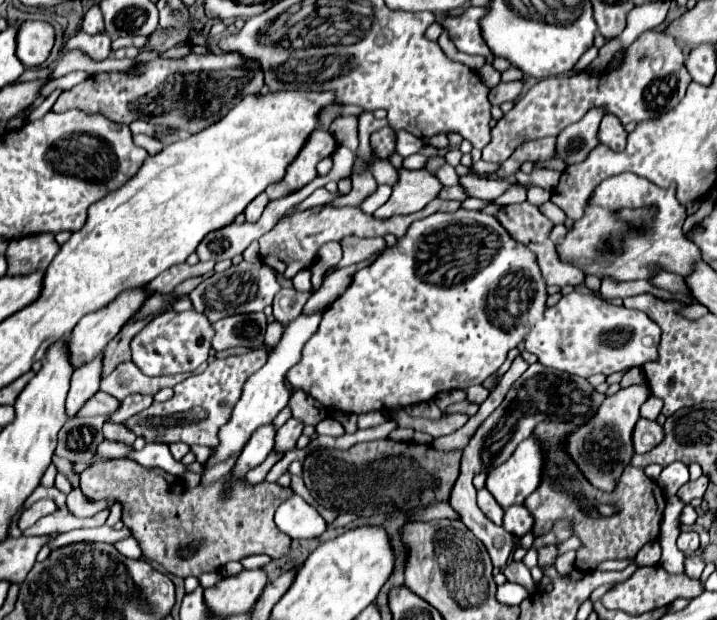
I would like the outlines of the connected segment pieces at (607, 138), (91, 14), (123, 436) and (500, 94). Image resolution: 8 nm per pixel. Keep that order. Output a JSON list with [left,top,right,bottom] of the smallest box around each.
[[600,115,628,151],[82,5,104,35],[104,423,136,443],[488,81,522,105]]

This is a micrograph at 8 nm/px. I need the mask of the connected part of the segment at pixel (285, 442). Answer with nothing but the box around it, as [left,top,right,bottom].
[274,419,304,451]

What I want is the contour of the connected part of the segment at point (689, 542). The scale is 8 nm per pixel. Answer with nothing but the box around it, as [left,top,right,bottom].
[678,531,700,555]

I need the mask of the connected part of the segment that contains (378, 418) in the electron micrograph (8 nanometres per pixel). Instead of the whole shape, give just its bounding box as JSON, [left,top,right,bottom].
[358,411,388,429]

